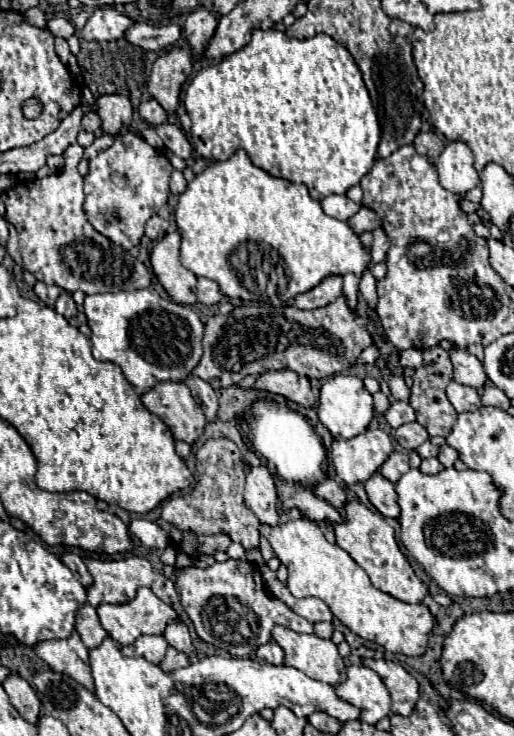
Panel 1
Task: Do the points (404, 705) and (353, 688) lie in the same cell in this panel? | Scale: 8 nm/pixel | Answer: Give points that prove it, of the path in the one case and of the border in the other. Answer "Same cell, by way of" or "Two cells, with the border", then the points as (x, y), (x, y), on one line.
Two cells, with the border (362, 662), (367, 668), (371, 668), (371, 670), (374, 670), (381, 676), (381, 680), (383, 680), (387, 690), (391, 693), (391, 714)

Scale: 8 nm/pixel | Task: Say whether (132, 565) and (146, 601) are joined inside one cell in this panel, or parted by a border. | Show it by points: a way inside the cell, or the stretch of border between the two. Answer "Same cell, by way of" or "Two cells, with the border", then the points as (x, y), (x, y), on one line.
Two cells, with the border (105, 603), (124, 604), (125, 602), (130, 602), (136, 596), (137, 590), (140, 587), (147, 587), (165, 604), (171, 605)

